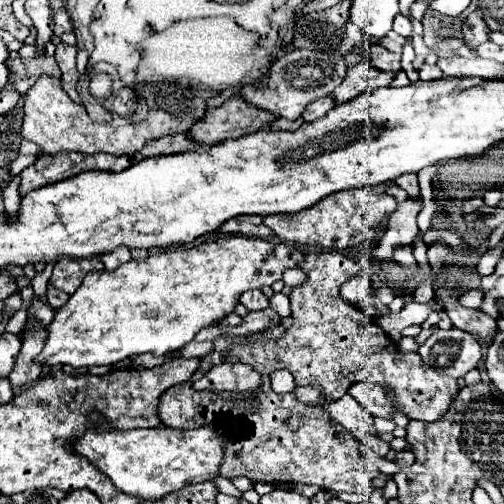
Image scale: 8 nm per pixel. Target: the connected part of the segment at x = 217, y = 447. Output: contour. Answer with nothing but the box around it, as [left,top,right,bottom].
[74,427,222,501]

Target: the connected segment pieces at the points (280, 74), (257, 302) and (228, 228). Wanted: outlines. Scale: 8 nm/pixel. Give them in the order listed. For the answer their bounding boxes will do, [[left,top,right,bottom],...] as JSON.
[[240,49,348,121],[240,289,268,311],[220,215,274,239]]

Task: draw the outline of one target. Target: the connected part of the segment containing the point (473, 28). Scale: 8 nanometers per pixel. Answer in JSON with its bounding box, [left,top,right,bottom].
[464,11,488,47]

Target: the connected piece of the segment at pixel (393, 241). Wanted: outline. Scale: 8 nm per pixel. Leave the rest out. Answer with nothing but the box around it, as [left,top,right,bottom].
[368,199,423,263]

